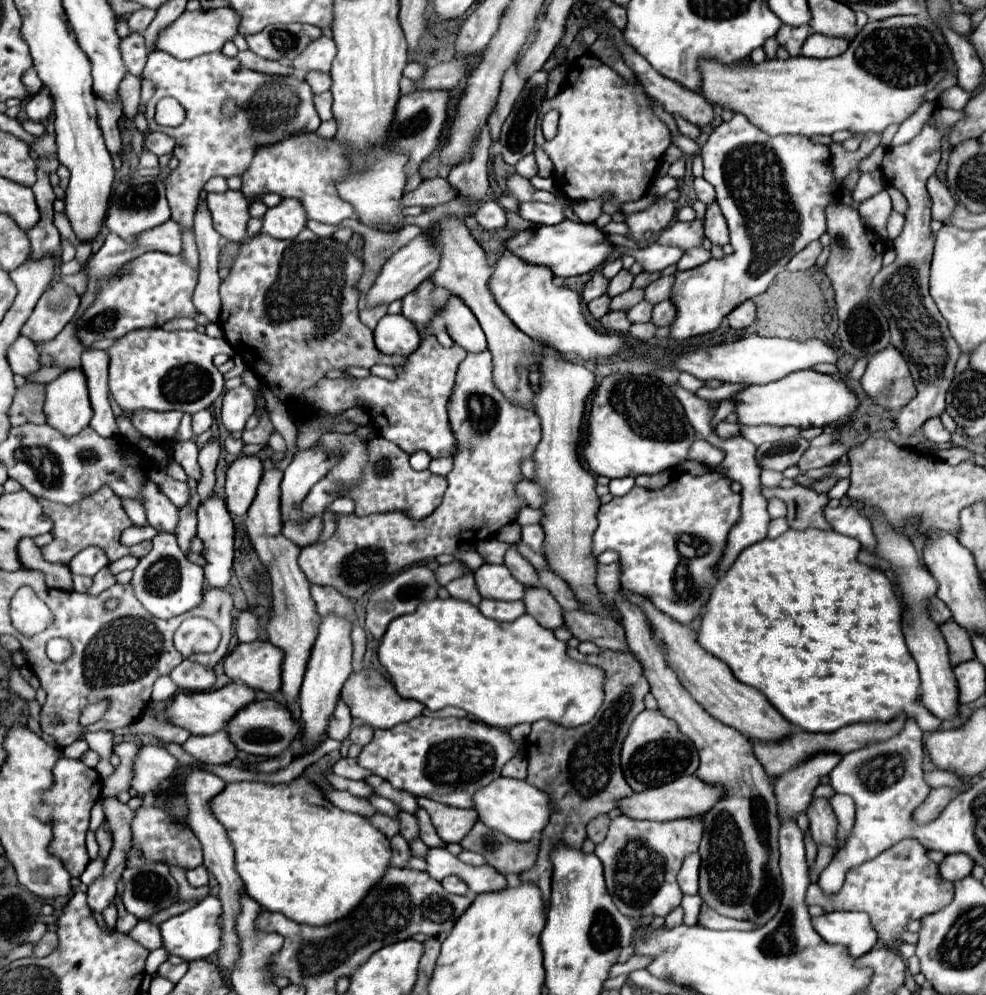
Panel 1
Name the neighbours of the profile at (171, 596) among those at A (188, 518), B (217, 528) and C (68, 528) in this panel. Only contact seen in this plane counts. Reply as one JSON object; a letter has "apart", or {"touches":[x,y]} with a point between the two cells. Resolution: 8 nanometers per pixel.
{"A":{"touches":[179,545]},"B":{"touches":[203,574]},"C":{"touches":[148,551]}}

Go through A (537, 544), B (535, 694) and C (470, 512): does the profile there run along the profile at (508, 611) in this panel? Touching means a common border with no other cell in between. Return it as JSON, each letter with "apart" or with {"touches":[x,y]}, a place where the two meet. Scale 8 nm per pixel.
{"A":"apart","B":{"touches":[495,619]},"C":"apart"}

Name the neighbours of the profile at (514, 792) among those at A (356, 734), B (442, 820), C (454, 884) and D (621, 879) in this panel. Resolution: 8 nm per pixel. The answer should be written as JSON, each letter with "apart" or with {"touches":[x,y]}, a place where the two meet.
{"A":"apart","B":{"touches":[477,812]},"C":"apart","D":"apart"}

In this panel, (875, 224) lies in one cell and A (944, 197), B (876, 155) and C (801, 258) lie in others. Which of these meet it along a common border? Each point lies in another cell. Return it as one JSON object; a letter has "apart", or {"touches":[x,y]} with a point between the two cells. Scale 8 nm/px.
{"A":"apart","B":"apart","C":"apart"}

